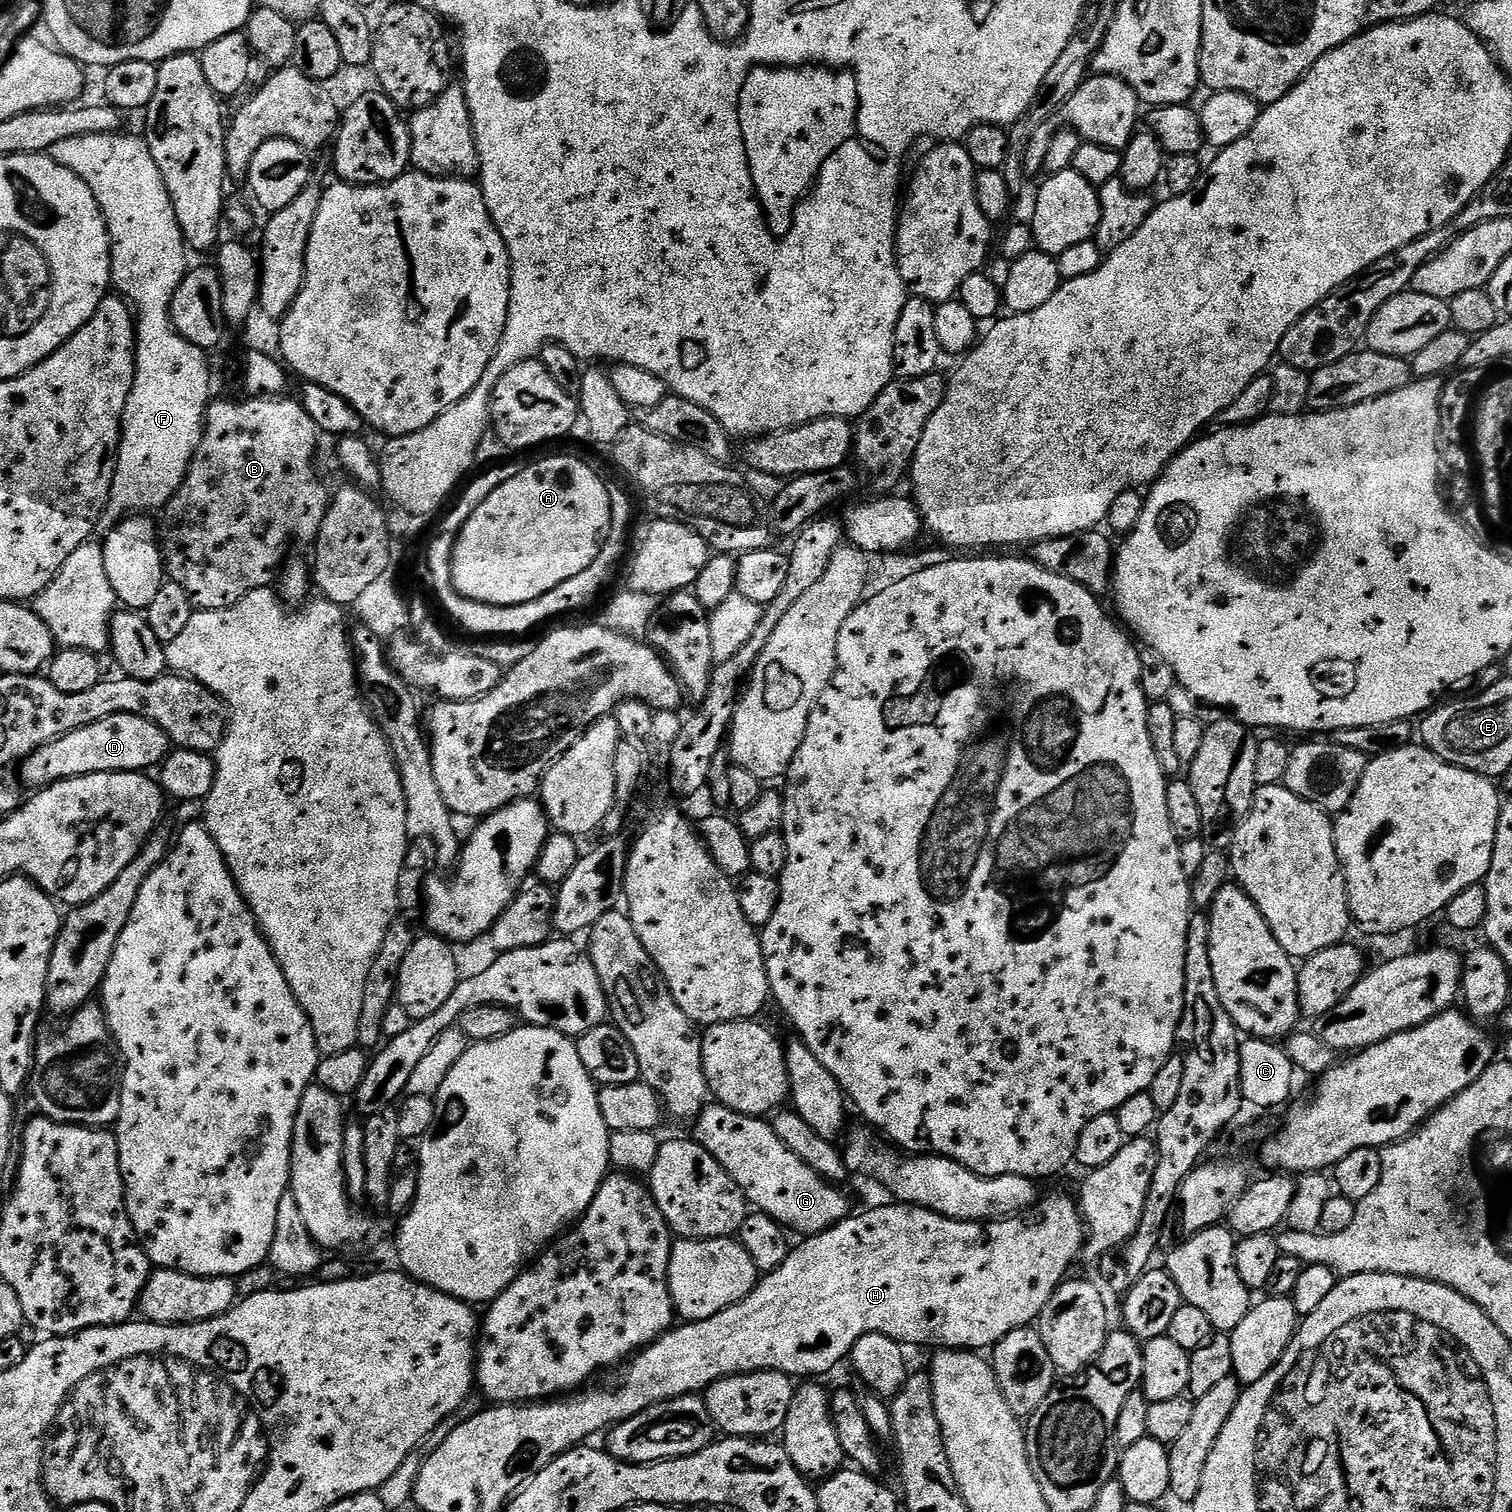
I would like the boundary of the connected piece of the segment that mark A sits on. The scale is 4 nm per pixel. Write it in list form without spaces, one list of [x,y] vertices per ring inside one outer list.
[[[548,456],[521,472],[516,472],[504,479],[491,494],[484,499],[482,506],[470,514],[466,526],[456,539],[456,548],[452,552],[452,587],[459,590],[461,596],[474,602],[482,602],[490,606],[505,608],[506,606],[518,606],[522,602],[534,602],[534,598],[542,598],[542,594],[557,591],[561,586],[567,585],[574,574],[582,574],[600,556],[601,547],[614,523],[614,496],[604,485],[604,480],[584,460],[576,456]]]

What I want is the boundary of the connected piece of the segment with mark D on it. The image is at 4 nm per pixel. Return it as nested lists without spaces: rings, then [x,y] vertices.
[[[114,714],[110,718],[102,718],[102,722],[82,726],[82,730],[74,730],[42,746],[22,761],[18,771],[32,790],[39,790],[60,780],[69,780],[86,774],[152,770],[163,764],[169,751],[168,736],[158,726],[154,726],[154,722],[138,718],[134,714]]]

